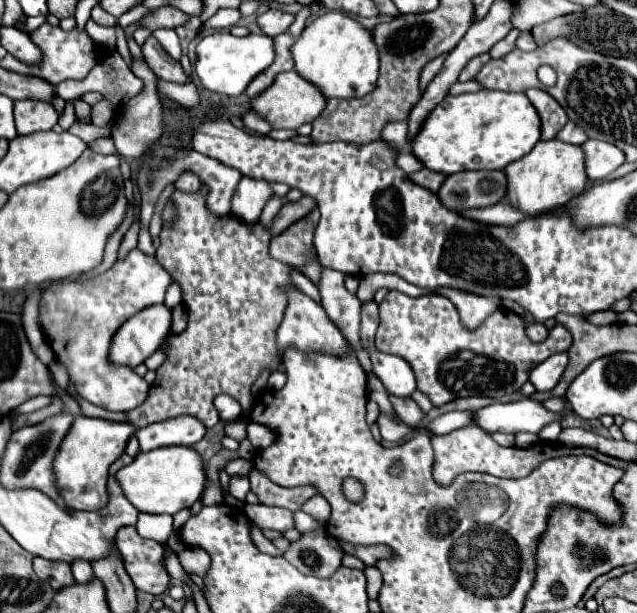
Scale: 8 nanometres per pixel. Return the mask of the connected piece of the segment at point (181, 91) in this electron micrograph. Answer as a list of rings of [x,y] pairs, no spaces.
[[[157,78],[156,86],[159,93],[168,95],[169,98],[176,100],[187,110],[193,110],[199,106],[199,93],[193,83],[181,85]]]

